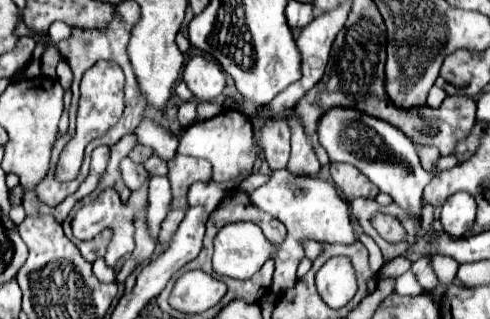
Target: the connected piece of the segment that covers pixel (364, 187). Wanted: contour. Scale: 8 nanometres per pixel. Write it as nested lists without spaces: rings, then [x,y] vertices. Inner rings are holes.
[[[331,163],[331,177],[345,201],[353,201],[357,197],[373,199],[379,193],[377,185],[367,181],[367,177],[363,177],[363,173],[359,173],[359,169],[347,167],[345,163]]]

